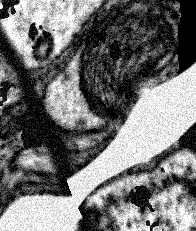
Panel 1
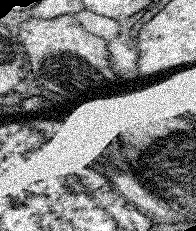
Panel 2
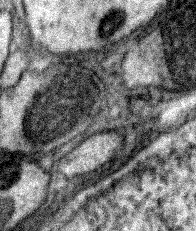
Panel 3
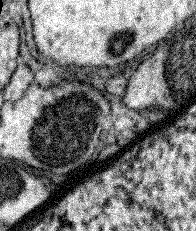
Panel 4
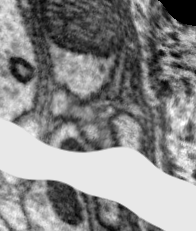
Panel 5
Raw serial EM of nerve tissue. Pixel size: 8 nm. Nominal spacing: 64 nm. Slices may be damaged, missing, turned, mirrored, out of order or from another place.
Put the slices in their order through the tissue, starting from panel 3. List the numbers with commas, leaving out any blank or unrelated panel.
3, 4, 2, 1, 5

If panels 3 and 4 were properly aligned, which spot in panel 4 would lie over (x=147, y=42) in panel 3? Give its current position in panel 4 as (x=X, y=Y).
(x=158, y=57)

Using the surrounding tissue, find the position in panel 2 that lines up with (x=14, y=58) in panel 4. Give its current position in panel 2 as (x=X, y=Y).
(x=129, y=14)

